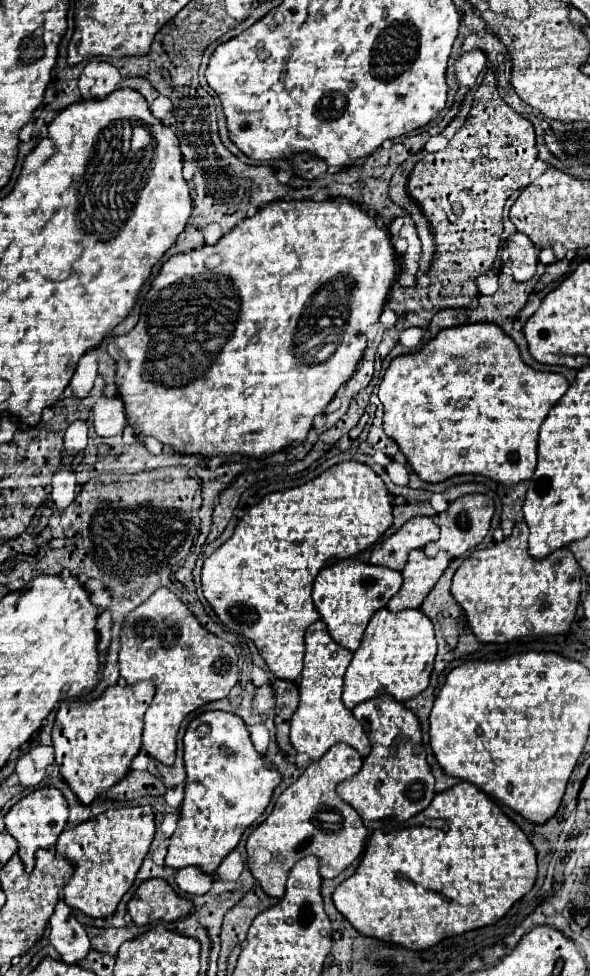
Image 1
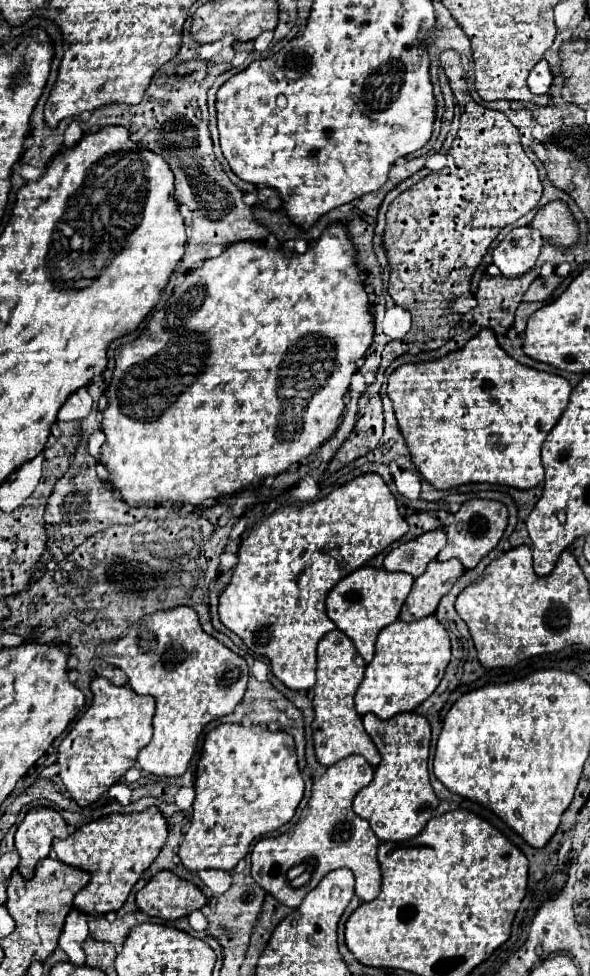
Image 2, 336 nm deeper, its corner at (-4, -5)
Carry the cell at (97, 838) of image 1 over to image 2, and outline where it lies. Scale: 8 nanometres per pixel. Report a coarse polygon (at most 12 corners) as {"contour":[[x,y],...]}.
{"contour":[[157,807],[113,813],[55,839],[91,875],[89,915],[119,911],[165,845]]}

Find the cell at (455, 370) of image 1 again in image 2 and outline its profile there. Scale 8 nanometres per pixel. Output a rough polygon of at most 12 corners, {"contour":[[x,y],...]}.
{"contour":[[491,329],[387,395],[435,489],[533,489],[561,375]]}

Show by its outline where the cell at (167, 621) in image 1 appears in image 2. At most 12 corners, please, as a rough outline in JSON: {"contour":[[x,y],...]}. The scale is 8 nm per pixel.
{"contour":[[185,605],[145,615],[97,657],[155,697],[143,771],[183,775],[233,713],[247,661]]}

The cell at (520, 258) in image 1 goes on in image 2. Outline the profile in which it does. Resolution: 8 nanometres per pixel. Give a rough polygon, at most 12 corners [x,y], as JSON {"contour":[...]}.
{"contour":[[519,227],[495,247],[493,263],[505,277],[535,267],[541,233]]}

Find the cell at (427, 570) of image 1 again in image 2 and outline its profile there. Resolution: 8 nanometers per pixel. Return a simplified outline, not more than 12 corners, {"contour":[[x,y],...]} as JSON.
{"contour":[[457,559],[431,561],[415,579],[399,619],[433,615],[463,575]]}

